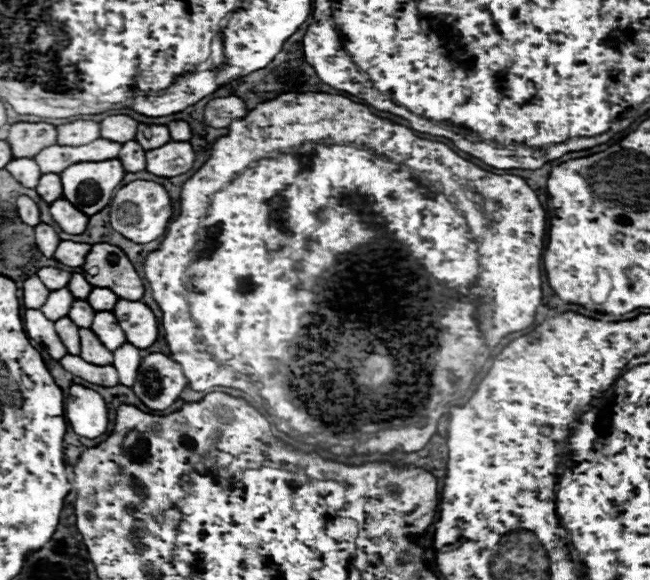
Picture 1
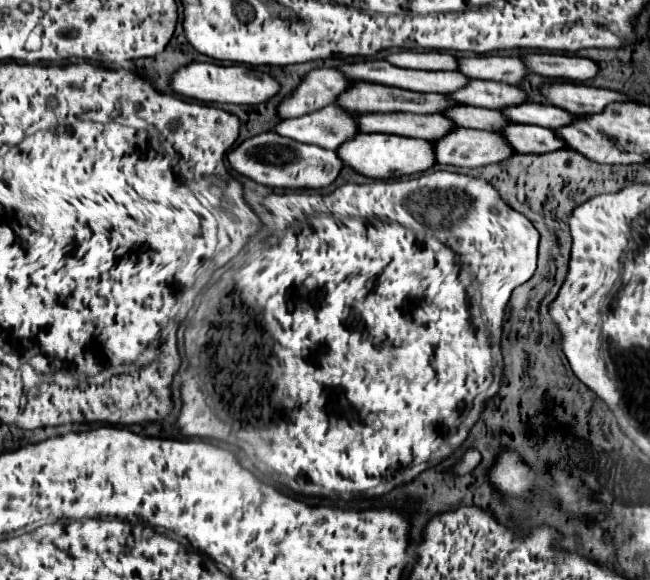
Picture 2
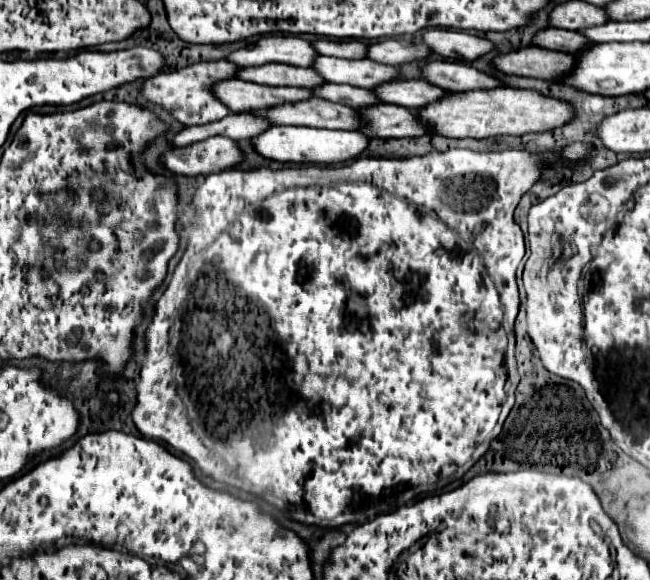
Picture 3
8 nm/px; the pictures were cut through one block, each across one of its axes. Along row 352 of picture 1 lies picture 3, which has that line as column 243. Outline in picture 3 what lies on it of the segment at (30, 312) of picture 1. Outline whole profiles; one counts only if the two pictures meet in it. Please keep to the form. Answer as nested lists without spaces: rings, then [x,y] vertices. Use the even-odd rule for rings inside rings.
[[[262,36],[254,46],[240,48],[228,56],[230,62],[238,66],[262,66],[270,62],[290,64],[290,66],[312,66],[312,58],[316,58],[316,50],[312,44],[298,36]]]

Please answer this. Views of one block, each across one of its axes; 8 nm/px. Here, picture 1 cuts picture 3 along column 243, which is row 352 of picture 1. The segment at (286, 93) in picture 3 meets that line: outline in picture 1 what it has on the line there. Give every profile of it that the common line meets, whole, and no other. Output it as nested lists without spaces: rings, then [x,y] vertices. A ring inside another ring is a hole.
[[[80,328],[80,356],[96,366],[112,364],[112,352],[102,346],[90,328]]]

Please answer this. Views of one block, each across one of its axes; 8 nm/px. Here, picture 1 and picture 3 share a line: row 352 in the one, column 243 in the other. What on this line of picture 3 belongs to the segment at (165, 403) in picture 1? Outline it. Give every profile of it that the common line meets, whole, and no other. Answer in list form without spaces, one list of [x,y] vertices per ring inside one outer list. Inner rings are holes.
[[[214,136],[204,142],[196,142],[184,148],[166,152],[162,164],[174,174],[184,176],[208,176],[212,172],[230,170],[244,160],[244,154],[236,140],[228,136]]]

